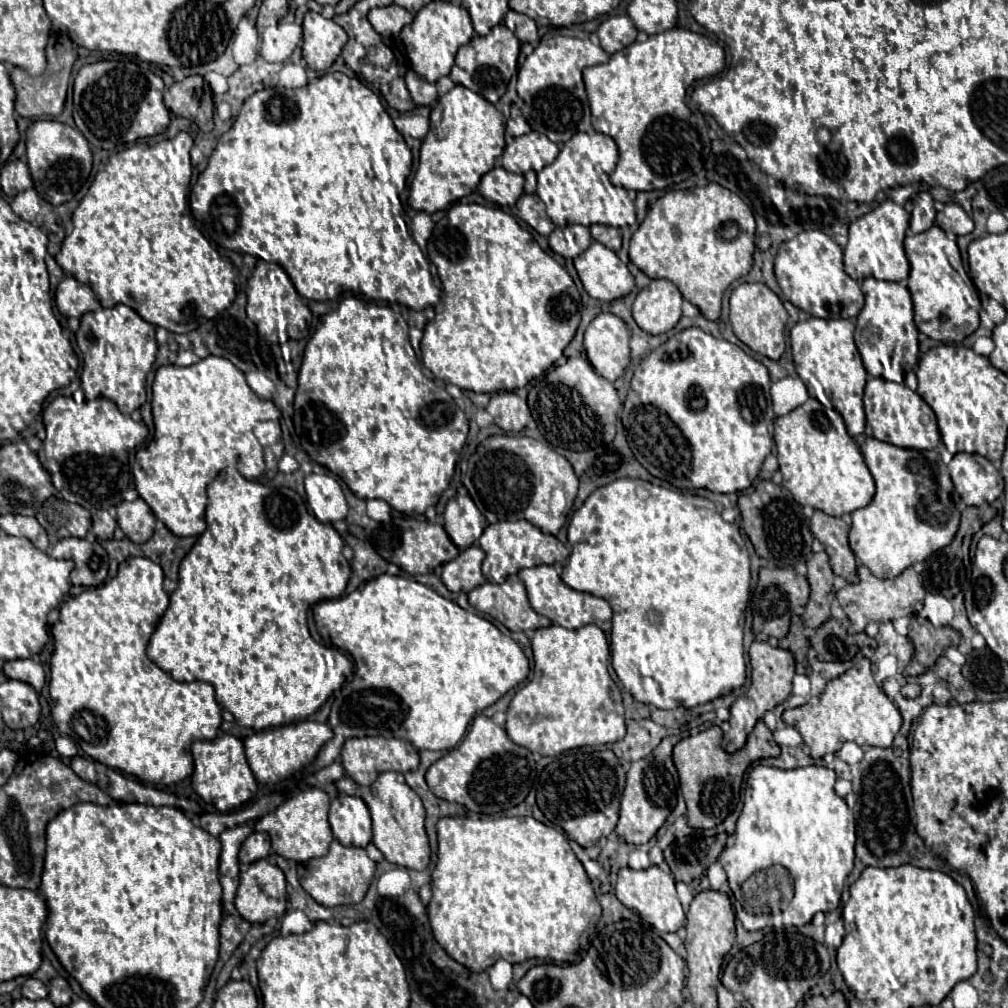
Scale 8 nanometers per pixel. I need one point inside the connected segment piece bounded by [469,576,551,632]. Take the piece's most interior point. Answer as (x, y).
(507, 603)

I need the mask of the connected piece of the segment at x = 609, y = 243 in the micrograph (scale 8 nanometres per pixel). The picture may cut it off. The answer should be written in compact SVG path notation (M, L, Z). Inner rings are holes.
M593 224L591 226L591 236L595 242L605 244L607 248L613 248L613 252L621 250L621 236L615 228L609 226L601 226L601 224Z

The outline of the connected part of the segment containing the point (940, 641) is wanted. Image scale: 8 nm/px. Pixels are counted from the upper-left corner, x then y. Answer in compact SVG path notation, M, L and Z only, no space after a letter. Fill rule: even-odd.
M911 618L909 624L909 638L915 646L915 654L905 668L903 676L919 676L925 674L939 656L943 656L945 648L951 646L951 640L943 628L935 628L929 620L925 618Z

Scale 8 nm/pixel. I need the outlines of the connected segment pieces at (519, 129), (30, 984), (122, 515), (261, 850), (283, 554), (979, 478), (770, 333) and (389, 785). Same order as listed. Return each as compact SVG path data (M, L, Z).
M512 108L511 118L507 120L507 134L509 136L523 136L523 134L527 134L531 128L529 128L529 124L523 118L523 116L518 116L518 110Z
M27 978L23 984L23 996L29 1000L39 1000L39 998L47 998L47 986L37 980L37 978Z
M137 498L135 502L121 502L117 506L117 522L127 538L135 544L143 544L151 538L157 518L145 500Z
M251 832L239 852L239 862L243 866L249 866L251 862L267 858L271 852L271 838L267 832Z
M225 468L207 486L207 498L209 498L207 512L205 512L207 530L199 536L199 540L195 542L191 552L181 562L179 586L171 594L171 604L169 604L167 612L163 614L155 634L149 640L147 656L161 670L171 674L177 682L203 680L203 682L213 684L217 702L221 704L221 708L229 710L241 726L263 730L263 728L273 728L273 726L281 726L281 724L291 724L291 722L303 720L303 718L315 714L323 706L323 702L345 682L345 678L354 670L351 660L341 650L317 644L311 638L309 628L307 628L307 610L309 610L309 606L313 606L319 600L331 600L331 598L339 598L339 596L345 594L345 586L347 586L347 580L351 576L351 566L350 562L345 560L345 556L343 556L343 538L339 536L339 532L331 524L319 522L307 510L305 500L297 492L293 492L291 488L285 488L285 486L277 486L277 488L263 486L259 482L245 480L239 472L235 472L231 468Z
M959 452L949 462L951 480L957 494L969 506L993 502L1003 494L1003 478L999 470L979 454Z
M745 282L737 286L731 294L731 326L735 336L747 344L753 352L763 354L771 360L779 360L779 356L785 350L785 324L789 320L789 314L785 306L781 304L779 296L767 288L761 282Z
M383 772L371 786L359 786L349 776L335 782L339 792L361 796L371 812L372 842L383 852L385 860L409 870L425 870L431 862L429 838L425 832L425 808L421 798L399 778L397 772Z

